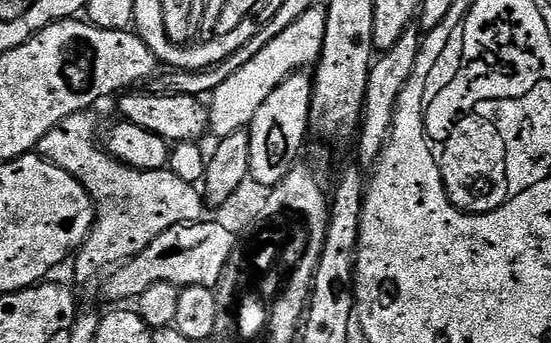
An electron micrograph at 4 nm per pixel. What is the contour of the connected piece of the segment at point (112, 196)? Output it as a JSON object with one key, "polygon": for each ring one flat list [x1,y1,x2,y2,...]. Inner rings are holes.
{"polygon":[[94,110,80,111,64,118,63,121,48,131,47,136,40,139,35,148,36,154,49,163,61,167,65,172,71,173,83,185,84,189,94,201,94,223,88,237,80,248,73,263,74,284,89,285,95,282,99,274,102,275,115,271,128,259,142,252,151,242,165,233,167,229,177,224,191,224,200,222,203,211,207,209,204,196,196,184,183,181,170,168,163,170,137,170,119,162,109,152,99,149,95,143,97,139,97,114]]}

